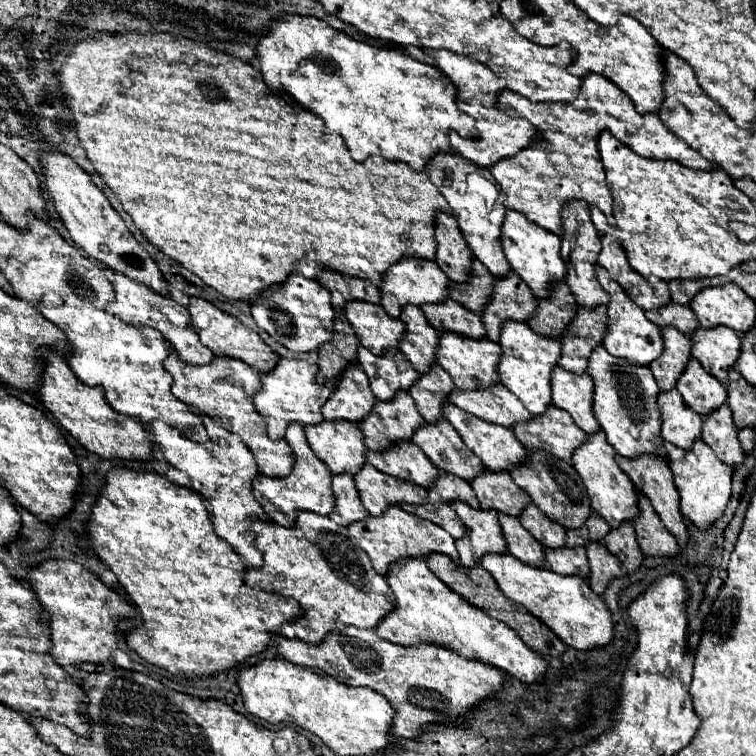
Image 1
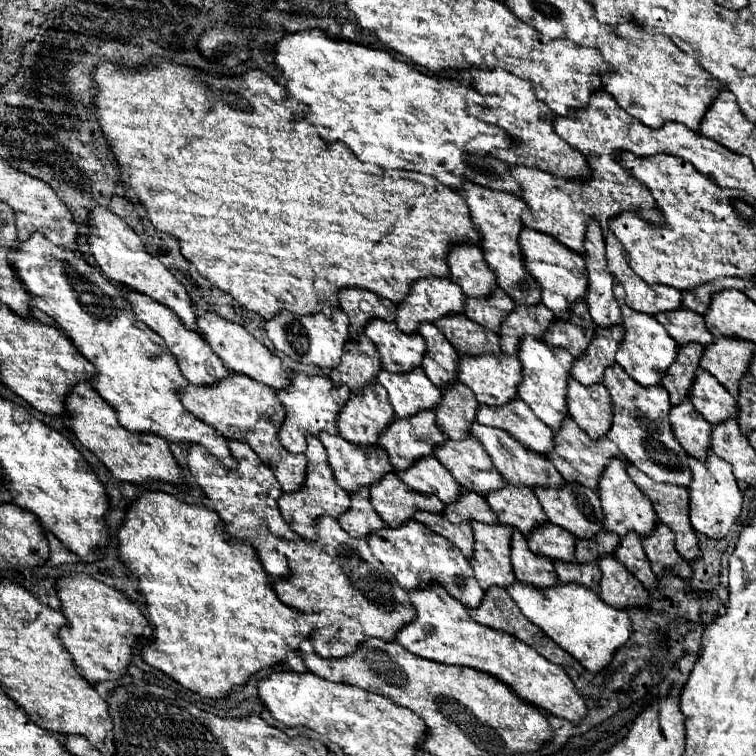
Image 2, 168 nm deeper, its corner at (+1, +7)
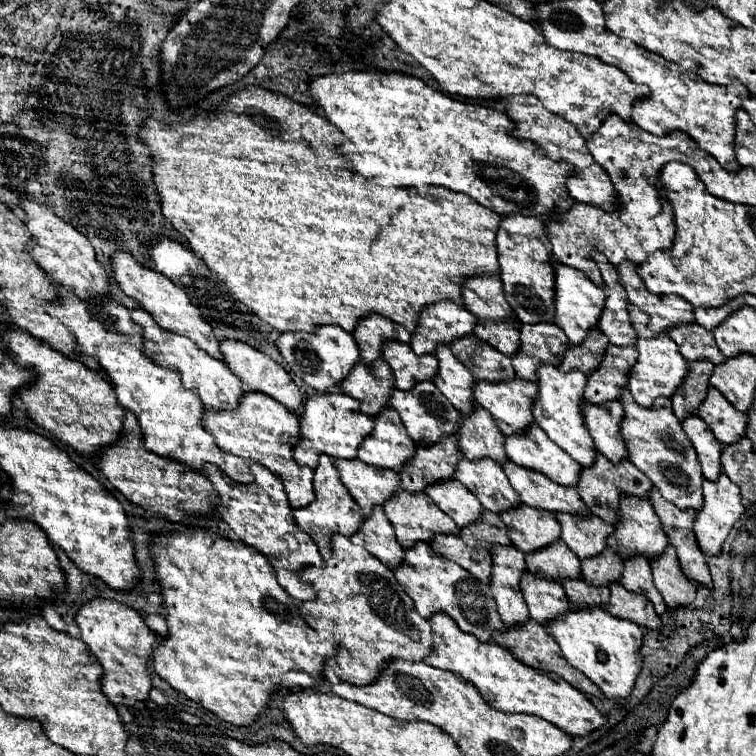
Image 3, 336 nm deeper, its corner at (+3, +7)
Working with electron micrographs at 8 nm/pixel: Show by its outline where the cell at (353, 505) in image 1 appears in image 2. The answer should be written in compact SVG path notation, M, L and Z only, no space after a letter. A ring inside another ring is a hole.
M365 486L361 488L361 492L349 494L349 498L351 498L349 510L345 510L339 516L339 524L347 534L351 534L355 538L365 538L373 530L379 530L385 526L385 522L373 510L373 506L369 502L369 490Z

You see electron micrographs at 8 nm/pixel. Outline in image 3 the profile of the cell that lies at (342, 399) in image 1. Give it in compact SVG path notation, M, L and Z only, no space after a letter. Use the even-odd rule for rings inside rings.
M385 408L373 418L373 434L367 436L359 448L359 460L375 466L401 472L403 466L415 456L415 442L409 440L407 430L395 410Z

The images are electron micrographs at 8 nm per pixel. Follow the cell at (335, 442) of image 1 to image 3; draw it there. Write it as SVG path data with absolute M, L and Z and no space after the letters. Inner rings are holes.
M333 460L341 472L341 480L359 504L365 518L375 506L383 506L399 488L399 474L385 468L369 466L361 460Z

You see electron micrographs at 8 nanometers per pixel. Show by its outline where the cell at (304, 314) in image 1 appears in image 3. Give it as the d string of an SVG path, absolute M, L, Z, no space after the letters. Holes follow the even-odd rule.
M319 326L315 334L303 332L281 334L277 340L277 348L285 362L291 366L293 374L299 376L307 386L311 386L317 392L329 392L341 386L343 378L347 378L351 368L361 360L357 342L339 326Z

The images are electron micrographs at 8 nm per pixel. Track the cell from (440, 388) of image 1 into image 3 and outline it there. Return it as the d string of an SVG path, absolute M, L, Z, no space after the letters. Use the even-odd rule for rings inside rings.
M477 406L473 414L463 416L457 440L461 444L461 452L471 462L475 462L477 458L493 458L499 464L509 460L505 456L507 452L503 446L503 432L495 426L491 414L487 414L487 410L483 410L481 406Z

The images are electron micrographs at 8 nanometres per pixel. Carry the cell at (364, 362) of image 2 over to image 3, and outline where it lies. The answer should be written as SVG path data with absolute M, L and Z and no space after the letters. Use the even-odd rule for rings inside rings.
M383 360L375 362L375 366L359 362L341 384L341 390L345 394L361 402L361 410L367 416L375 416L379 414L379 410L383 410L383 406L389 406L387 394L391 394L393 388L395 384L391 368Z

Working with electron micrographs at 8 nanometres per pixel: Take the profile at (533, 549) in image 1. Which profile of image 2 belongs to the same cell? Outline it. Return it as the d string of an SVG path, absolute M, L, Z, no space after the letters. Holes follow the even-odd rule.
M513 530L511 536L511 562L515 576L525 584L533 584L537 588L547 588L557 584L553 562L541 558L541 554L539 556L533 554L527 546L525 536L519 530Z

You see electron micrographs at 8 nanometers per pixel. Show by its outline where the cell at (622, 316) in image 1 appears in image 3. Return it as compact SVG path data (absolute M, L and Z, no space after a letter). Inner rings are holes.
M661 334L657 338L653 338L653 336L639 338L637 350L639 350L639 360L635 362L635 366L629 374L629 392L639 406L651 408L655 398L659 398L659 396L671 398L675 394L675 390L683 384L683 380L689 372L689 362L679 354L679 348L667 334Z

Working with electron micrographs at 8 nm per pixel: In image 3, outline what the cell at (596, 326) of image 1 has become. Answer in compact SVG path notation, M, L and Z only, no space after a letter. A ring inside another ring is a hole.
M607 346L601 366L587 376L585 400L589 404L603 404L609 400L619 400L619 390L627 388L627 374L635 364L635 346Z

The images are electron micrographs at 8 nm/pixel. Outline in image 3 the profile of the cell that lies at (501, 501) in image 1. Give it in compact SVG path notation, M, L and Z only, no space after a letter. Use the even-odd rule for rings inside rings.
M519 506L503 512L501 520L509 528L511 542L523 552L533 554L549 544L555 544L561 536L561 526L553 514L543 514L531 506Z

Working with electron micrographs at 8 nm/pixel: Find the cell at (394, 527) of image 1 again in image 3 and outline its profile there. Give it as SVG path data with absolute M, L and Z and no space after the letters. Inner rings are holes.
M415 544L413 548L405 550L405 560L399 568L393 570L397 582L403 586L407 596L413 600L415 610L429 620L431 616L443 612L455 620L455 624L467 632L473 634L481 642L491 642L493 632L503 632L507 626L501 622L499 612L495 608L495 600L491 598L489 586L473 578L467 570L463 570L459 564L441 558L431 550L429 544Z

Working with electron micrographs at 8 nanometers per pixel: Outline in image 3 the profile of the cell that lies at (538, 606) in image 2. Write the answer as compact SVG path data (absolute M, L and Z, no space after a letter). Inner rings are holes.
M573 608L573 610L569 610L569 614L565 618L557 618L553 622L549 622L549 632L561 646L565 660L573 668L583 672L591 682L595 682L607 698L627 698L631 694L635 678L641 672L641 664L643 664L643 656L639 654L639 650L643 646L643 628L639 624L629 622L629 620L619 620L611 614L607 614L603 608L591 608L591 610Z

